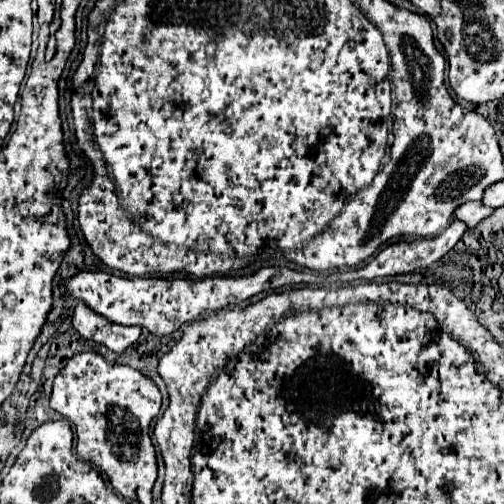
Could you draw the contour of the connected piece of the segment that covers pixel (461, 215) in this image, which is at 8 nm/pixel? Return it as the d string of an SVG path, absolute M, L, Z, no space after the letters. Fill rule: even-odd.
M464 203L454 211L454 219L466 223L468 227L476 227L484 217L488 217L494 209L482 205L482 203Z

